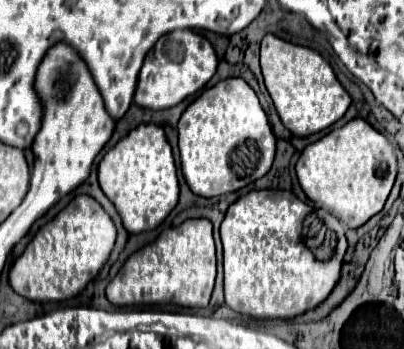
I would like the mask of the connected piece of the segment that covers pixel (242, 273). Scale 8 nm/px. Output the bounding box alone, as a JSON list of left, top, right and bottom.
[221,189,347,319]

